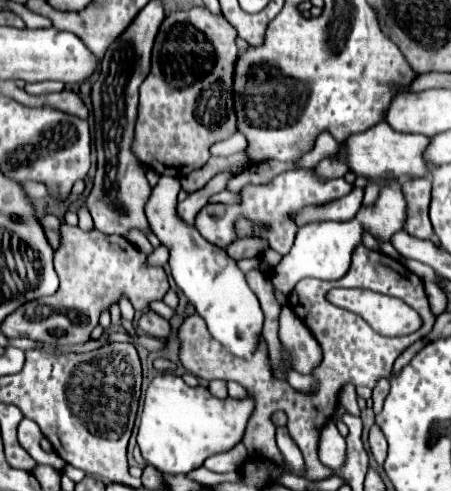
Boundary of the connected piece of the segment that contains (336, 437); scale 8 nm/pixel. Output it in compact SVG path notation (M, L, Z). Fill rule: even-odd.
M334 420L326 424L320 436L320 446L318 446L318 458L324 466L328 468L338 468L344 464L344 452L346 452L346 440L340 436L336 430Z

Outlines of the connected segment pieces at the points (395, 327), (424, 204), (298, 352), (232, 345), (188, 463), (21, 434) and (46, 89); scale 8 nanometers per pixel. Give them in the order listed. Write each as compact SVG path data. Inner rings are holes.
M336 288L328 292L328 300L362 316L382 336L404 336L420 328L420 316L408 304L380 292Z
M428 178L406 180L402 188L404 188L404 200L408 200L408 220L404 222L404 230L416 238L430 240L434 234L428 218L430 180Z
M284 306L278 318L278 338L282 348L292 360L292 368L300 374L310 374L322 360L322 350L310 330L296 318L296 314Z
M160 176L158 184L146 202L146 218L150 230L158 236L160 244L170 248L170 272L182 294L194 304L196 312L206 320L210 334L226 346L236 356L248 356L256 350L256 340L262 332L264 313L256 294L238 270L236 260L232 260L224 248L218 248L204 240L192 224L184 224L176 212L180 192L180 180L170 176Z
M160 374L146 390L146 404L140 416L138 446L146 462L168 474L188 474L204 464L208 456L232 450L244 436L254 400L218 400L209 389L188 386L181 376Z
M24 418L24 420L20 422L20 426L18 426L18 440L20 440L20 444L26 444L26 450L30 452L30 456L32 456L36 462L52 464L56 470L62 472L62 470L66 468L66 462L64 462L64 460L58 462L58 456L56 456L56 454L44 452L42 446L40 446L40 440L42 440L42 438L44 438L44 436L42 436L40 428L38 428L32 420Z
M32 82L32 84L26 84L24 88L28 94L52 94L52 92L60 92L64 90L64 84L60 82Z

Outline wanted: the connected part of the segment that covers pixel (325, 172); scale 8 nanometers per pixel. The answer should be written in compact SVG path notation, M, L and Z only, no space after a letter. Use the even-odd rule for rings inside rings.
M320 160L318 166L314 168L314 174L320 180L332 180L332 178L340 178L348 172L348 166L344 164L344 160Z

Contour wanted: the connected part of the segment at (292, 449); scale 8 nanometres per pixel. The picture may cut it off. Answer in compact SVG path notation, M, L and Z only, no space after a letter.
M278 426L278 430L276 430L276 442L278 442L280 452L284 454L286 464L292 468L294 474L300 474L302 468L304 468L304 458L302 458L302 452L300 452L298 444L288 434L286 426Z

